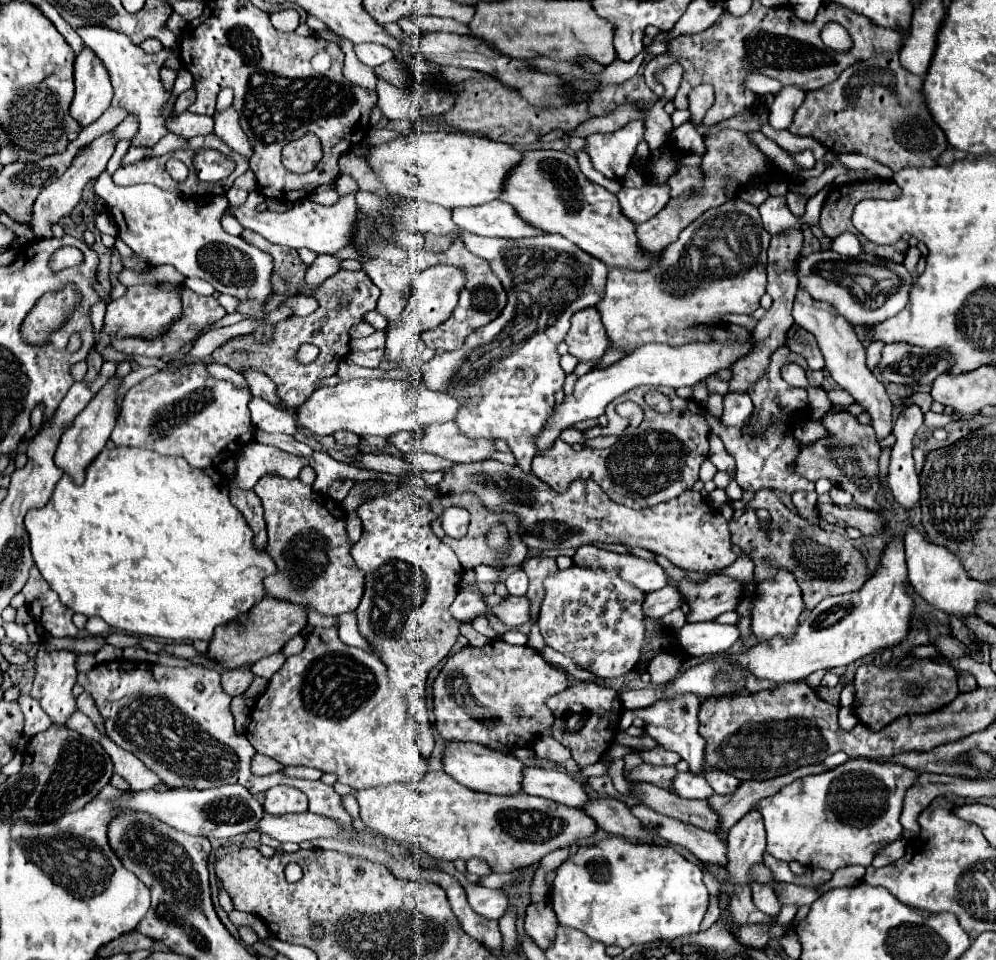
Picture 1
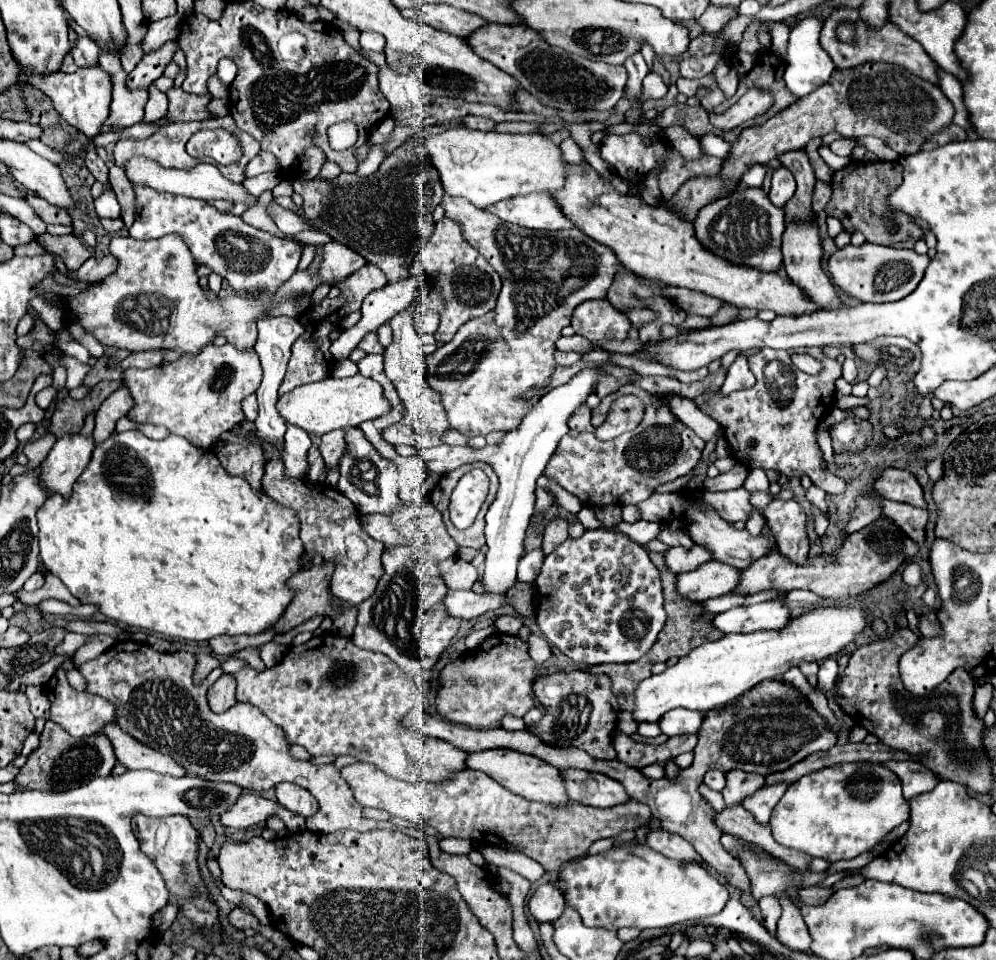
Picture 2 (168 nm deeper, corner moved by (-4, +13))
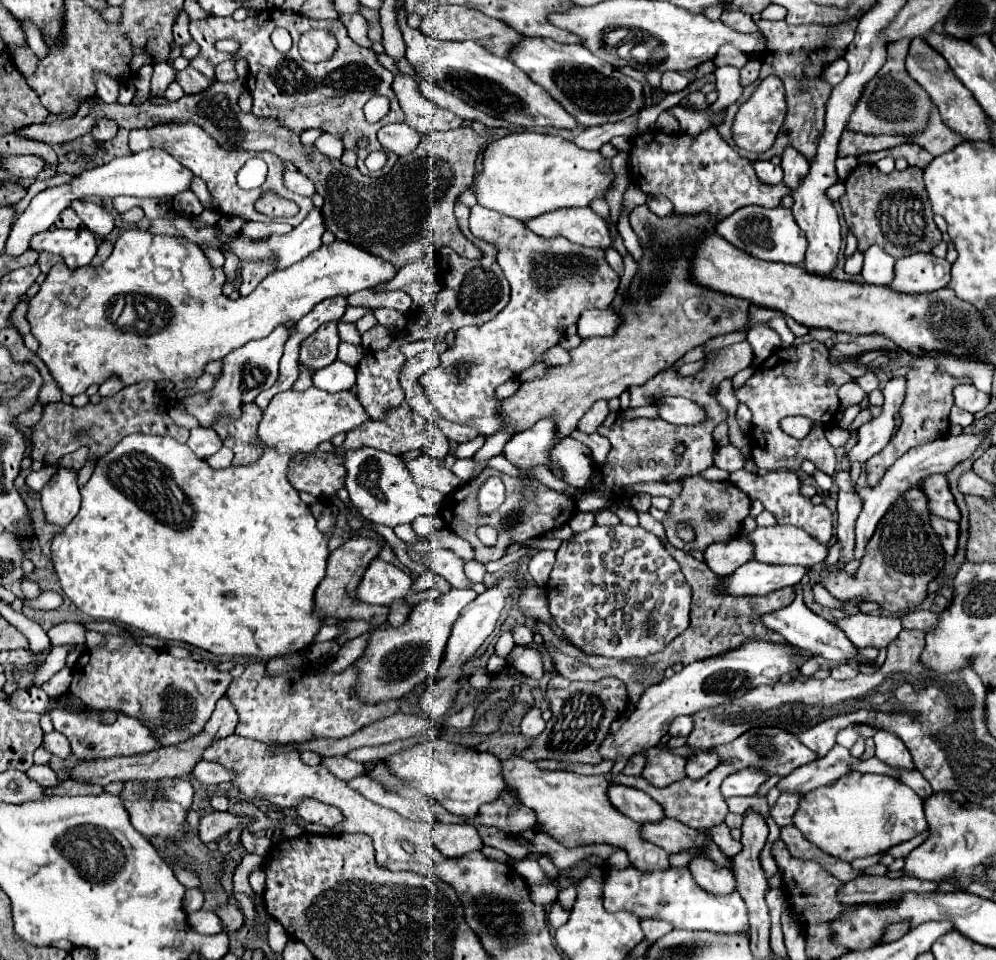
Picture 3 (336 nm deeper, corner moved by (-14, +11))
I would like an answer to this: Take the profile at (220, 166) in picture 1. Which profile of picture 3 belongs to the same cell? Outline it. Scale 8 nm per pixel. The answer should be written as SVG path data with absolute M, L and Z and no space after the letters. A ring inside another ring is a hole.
M262 10L256 18L246 18L244 22L236 22L236 20L230 18L230 16L228 16L228 18L210 16L210 18L198 20L198 22L192 20L192 22L190 22L190 36L192 36L194 42L198 42L198 46L200 46L200 52L198 52L196 58L190 62L190 66L196 68L196 70L200 70L202 74L206 74L208 78L214 78L214 68L216 68L220 62L232 58L232 56L226 54L226 52L218 52L214 44L216 44L218 40L222 40L222 38L234 38L234 40L238 40L240 50L238 50L238 54L236 54L234 58L236 58L236 60L246 58L246 62L248 62L246 86L248 86L248 92L250 92L252 98L254 98L252 112L254 112L256 116L274 116L274 118L278 118L280 122L284 122L284 126L288 126L290 130L296 130L298 134L302 134L302 132L308 130L308 128L322 128L324 132L340 134L340 136L344 138L344 148L350 148L350 150L352 150L352 148L356 150L356 142L358 142L360 138L368 138L368 140L370 140L368 148L358 148L358 150L356 150L356 152L358 152L358 168L360 168L360 172L362 172L364 176L384 176L384 174L388 174L388 172L392 170L392 166L396 164L398 156L390 153L386 166L382 168L382 172L370 172L370 170L364 166L364 160L366 160L368 152L372 152L372 150L382 150L382 146L380 146L380 142L378 142L378 138L376 138L376 132L378 132L382 126L386 126L386 124L404 122L404 112L402 112L402 108L398 106L398 98L396 98L396 94L394 94L394 90L392 90L394 74L392 74L390 70L386 70L386 68L378 62L374 50L366 50L366 48L360 48L358 44L354 44L352 38L348 36L348 32L346 32L346 26L344 26L338 18L336 18L336 20L310 20L310 18L300 16L300 14L288 14L288 16L286 16L282 10ZM278 26L284 26L284 28L290 32L292 40L294 40L294 46L292 46L290 52L286 52L286 54L280 54L280 52L272 46L272 42L270 42L270 34L272 34L272 30L278 28ZM312 28L324 28L324 30L332 32L332 34L336 36L336 40L338 40L338 50L336 50L336 54L334 54L330 60L320 62L320 64L304 62L304 60L300 58L298 46L296 46L296 44L298 44L298 38L302 36L302 32L308 32L308 30L312 30ZM376 94L382 94L382 96L390 98L390 112L388 112L380 122L368 124L366 118L364 118L362 108L364 108L364 104L366 104L372 96L376 96Z

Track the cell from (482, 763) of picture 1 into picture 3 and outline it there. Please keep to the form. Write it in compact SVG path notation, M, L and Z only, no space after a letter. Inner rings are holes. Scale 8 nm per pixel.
M520 756L508 758L508 762L502 762L502 766L508 788L516 786L520 802L536 812L538 828L556 842L560 842L562 846L576 848L590 844L610 844L622 848L632 860L632 864L636 864L636 868L642 868L644 872L670 868L668 854L640 836L640 824L620 814L612 806L606 794L610 786L608 778L580 776L572 772L544 772L534 762L528 762L526 758Z

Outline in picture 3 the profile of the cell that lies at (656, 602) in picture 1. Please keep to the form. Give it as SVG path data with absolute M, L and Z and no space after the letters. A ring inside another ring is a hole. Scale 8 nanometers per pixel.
M748 562L736 570L736 574L724 578L724 588L730 594L768 594L772 590L798 584L810 568L806 566L776 566L764 562Z

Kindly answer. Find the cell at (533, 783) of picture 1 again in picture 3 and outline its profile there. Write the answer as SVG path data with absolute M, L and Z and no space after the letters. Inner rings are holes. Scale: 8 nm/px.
M612 784L608 788L608 798L610 802L628 818L646 824L646 822L660 822L664 820L664 808L646 792L640 792L630 786L622 784Z

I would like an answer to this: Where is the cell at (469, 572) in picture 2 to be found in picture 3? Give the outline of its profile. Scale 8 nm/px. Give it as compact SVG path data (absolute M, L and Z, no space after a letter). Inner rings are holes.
M418 538L416 544L410 544L408 550L426 554L426 562L434 572L438 572L440 576L444 576L454 588L466 588L468 586L468 578L464 574L464 562L462 558L458 558L454 552L438 548L436 544L428 542L426 538Z

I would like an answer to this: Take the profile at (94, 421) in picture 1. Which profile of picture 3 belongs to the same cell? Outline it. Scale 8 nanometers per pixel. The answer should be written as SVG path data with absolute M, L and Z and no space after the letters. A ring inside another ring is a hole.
M58 468L56 476L40 492L44 518L54 526L68 526L80 508L80 492L76 484L76 472Z

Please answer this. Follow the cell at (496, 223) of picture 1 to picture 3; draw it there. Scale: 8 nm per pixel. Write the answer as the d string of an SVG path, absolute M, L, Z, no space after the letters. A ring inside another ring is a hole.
M592 208L556 210L552 214L544 214L544 218L534 218L532 222L526 222L526 226L544 238L564 236L570 242L588 248L612 246L608 222Z

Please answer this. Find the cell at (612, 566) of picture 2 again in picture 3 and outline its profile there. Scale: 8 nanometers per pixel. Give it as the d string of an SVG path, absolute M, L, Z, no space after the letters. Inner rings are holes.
M598 526L574 534L556 552L548 602L554 622L586 654L646 658L690 626L692 588L658 536L642 526Z

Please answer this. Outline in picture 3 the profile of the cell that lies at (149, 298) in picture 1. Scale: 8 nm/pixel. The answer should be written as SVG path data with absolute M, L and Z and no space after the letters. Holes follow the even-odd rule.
M126 230L118 240L116 240L116 246L114 246L114 252L112 256L100 264L100 266L82 266L78 270L70 270L64 262L58 262L56 266L52 266L52 270L48 272L46 280L42 282L38 294L34 298L28 300L28 314L26 314L26 320L30 324L30 332L34 334L34 338L38 340L38 358L42 358L42 362L48 366L52 378L56 380L58 388L62 390L62 394L68 394L68 396L76 396L76 394L82 394L88 390L88 386L92 384L102 384L104 380L116 376L122 380L122 386L132 386L132 384L138 384L142 380L154 380L154 382L160 382L160 380L170 380L174 384L174 396L176 398L184 398L184 394L188 394L188 386L186 382L188 380L196 380L204 374L204 366L210 362L210 360L220 360L224 358L224 354L244 346L246 342L250 340L258 340L258 338L264 338L268 336L276 326L284 324L284 322L290 322L290 320L298 320L302 318L304 314L308 314L312 310L312 306L316 306L318 302L326 300L326 298L332 298L332 296L350 296L354 292L360 292L360 290L368 290L376 284L382 284L382 282L388 282L396 276L398 268L390 262L386 262L384 258L376 256L376 254L368 254L366 250L354 246L354 244L348 244L348 242L342 242L342 240L336 240L328 246L320 246L316 252L312 252L308 258L284 268L284 270L276 270L272 272L268 278L264 278L260 282L260 286L246 298L238 298L238 300L230 300L228 296L222 294L222 286L224 286L224 270L222 268L212 268L208 258L204 256L204 252L200 250L200 246L196 246L194 242L188 242L188 238L184 236L168 236L168 234L152 234L152 232L144 232L144 230Z

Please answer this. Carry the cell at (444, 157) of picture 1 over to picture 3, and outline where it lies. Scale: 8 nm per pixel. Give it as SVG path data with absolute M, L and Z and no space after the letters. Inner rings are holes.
M512 132L502 140L492 142L484 150L484 172L476 174L474 180L476 180L478 204L508 214L520 222L528 222L532 218L538 218L554 210L582 208L590 206L590 202L596 198L604 198L608 186L614 180L614 172L610 160L604 158L600 152L582 150L574 142L568 142L560 136L546 136L536 132Z

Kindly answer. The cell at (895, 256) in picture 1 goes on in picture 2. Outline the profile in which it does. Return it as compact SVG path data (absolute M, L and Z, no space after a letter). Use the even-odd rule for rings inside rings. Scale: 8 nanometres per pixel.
M852 160L846 168L834 172L830 186L832 198L826 204L826 214L836 216L846 232L862 232L868 242L892 246L892 248L912 248L914 242L922 236L920 226L912 224L908 216L898 212L886 212L884 216L882 200L888 190L894 190L902 182L902 166L898 162L864 162Z

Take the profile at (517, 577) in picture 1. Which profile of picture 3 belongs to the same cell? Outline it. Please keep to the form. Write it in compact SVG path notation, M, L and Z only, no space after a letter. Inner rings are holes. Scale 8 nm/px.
M542 550L542 552L536 552L532 556L532 560L528 564L528 572L534 578L534 582L544 588L548 578L550 578L552 566L554 566L554 552L552 550Z

